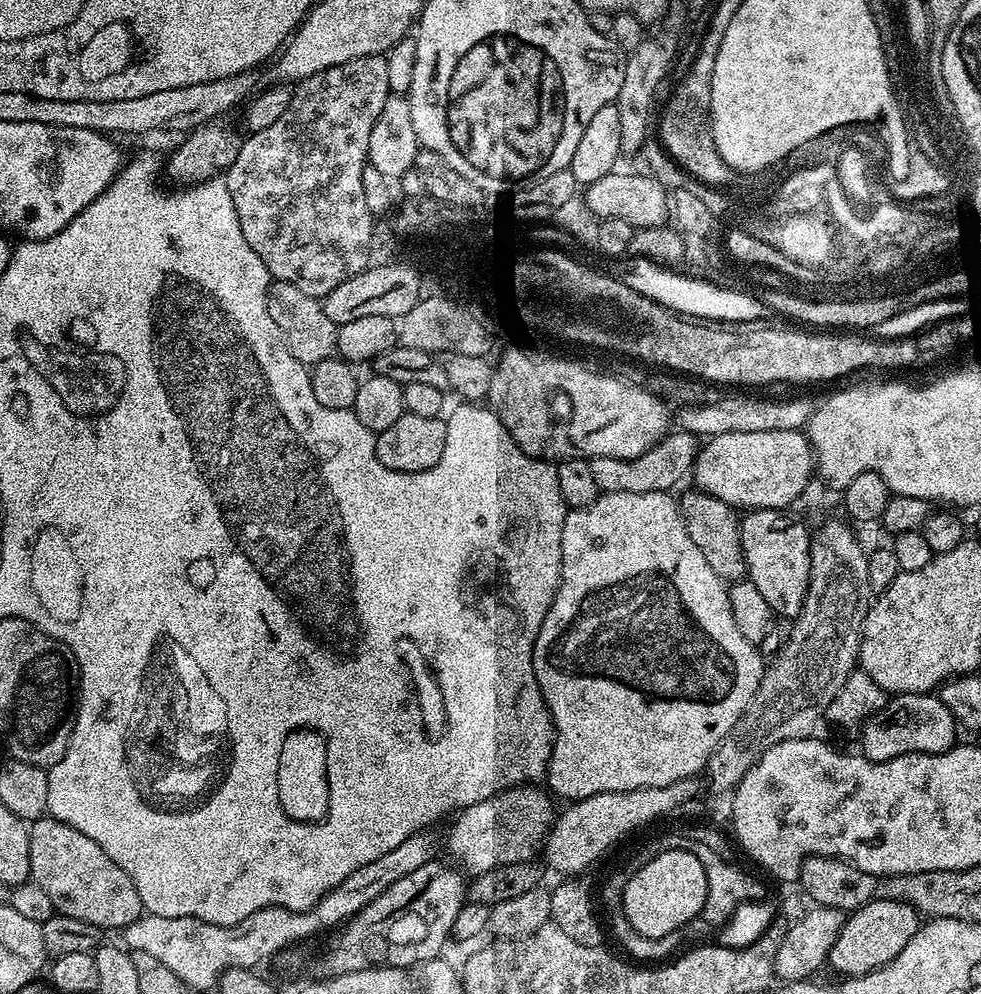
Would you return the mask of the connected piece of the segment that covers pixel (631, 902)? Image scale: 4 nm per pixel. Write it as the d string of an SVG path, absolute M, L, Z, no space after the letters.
M673 848L658 853L628 878L618 908L634 930L646 938L656 939L678 932L697 919L705 902L706 870L702 870L702 862L686 850Z

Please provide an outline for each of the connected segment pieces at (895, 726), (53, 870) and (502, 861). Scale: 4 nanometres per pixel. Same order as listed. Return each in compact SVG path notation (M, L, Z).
M919 692L918 694L893 695L882 712L875 712L859 729L859 751L867 760L886 762L899 756L915 752L938 754L957 743L958 722L946 710L939 695Z
M51 818L31 821L28 837L31 883L46 890L59 915L90 922L101 930L123 930L145 915L142 898L138 898L130 874L126 874L126 870L98 846L98 842L86 838L86 834L78 834L74 826L66 826L66 822Z
M517 786L502 790L497 796L474 802L474 806L463 809L448 828L448 837L444 844L451 859L462 866L468 874L507 866L511 863L531 861L532 851L539 849L552 827L554 811L553 797L540 786Z

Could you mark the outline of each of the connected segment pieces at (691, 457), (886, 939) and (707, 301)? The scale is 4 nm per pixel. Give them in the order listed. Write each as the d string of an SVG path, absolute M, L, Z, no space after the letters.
M673 431L649 452L638 458L619 460L618 458L591 457L590 463L594 470L594 482L598 482L601 493L625 492L626 494L650 494L651 492L671 493L672 487L691 473L696 464L696 456L702 447L701 441L692 432Z
M875 900L866 906L856 909L845 919L844 926L834 946L828 955L827 967L833 968L844 978L864 976L890 963L898 954L902 954L902 946L914 938L914 934L920 929L922 917L915 908L906 902L894 902L893 900Z
M629 257L625 262L627 270L634 274L634 278L627 277L627 286L634 291L647 296L652 302L656 302L671 313L693 318L702 322L713 322L716 324L745 325L754 324L764 317L768 310L765 304L756 297L738 292L739 289L724 287L710 283L706 280L693 278L689 274L679 274L675 269L665 268L661 264L655 264L652 260L644 257Z

